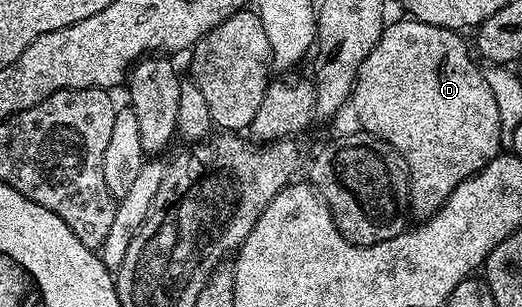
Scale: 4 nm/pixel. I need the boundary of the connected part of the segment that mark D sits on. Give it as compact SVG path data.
M410 18L402 19L397 21L396 24L388 23L384 27L377 46L373 46L373 50L369 50L365 62L361 62L361 70L355 79L355 91L351 94L350 103L353 105L353 108L355 104L355 116L359 119L358 127L362 131L368 132L371 136L376 136L385 142L389 142L389 146L393 146L401 154L401 158L405 158L407 175L411 178L410 211L414 215L416 212L417 215L421 216L419 218L430 218L443 207L443 203L449 198L449 194L453 194L453 190L462 180L467 180L470 176L474 176L494 156L500 155L501 148L499 148L499 139L504 139L505 133L501 126L501 114L497 114L497 98L493 98L493 90L489 90L489 82L487 81L484 69L482 67L479 69L475 65L476 57L473 55L468 41L466 44L459 37L462 35L454 28L429 26L425 22Z

